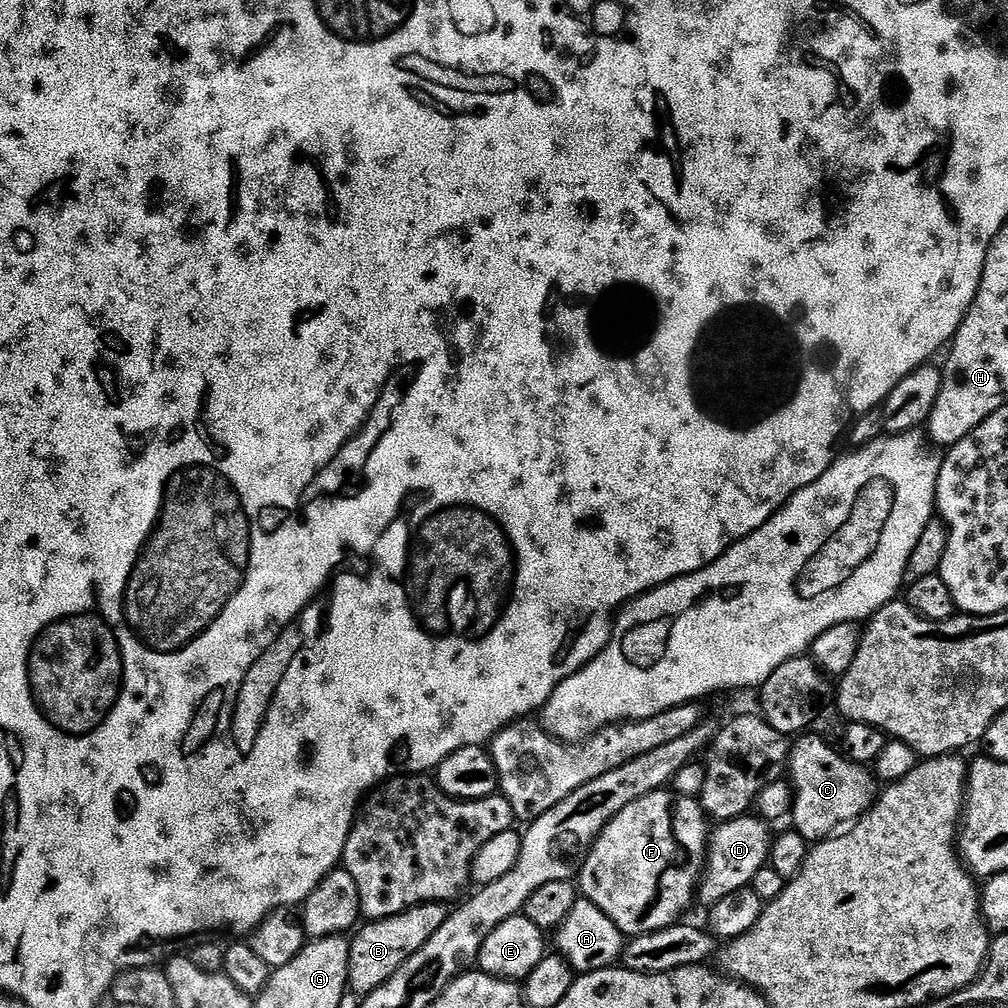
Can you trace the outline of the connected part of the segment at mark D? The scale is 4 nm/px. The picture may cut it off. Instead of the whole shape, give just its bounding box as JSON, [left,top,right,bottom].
[698,814,774,906]

